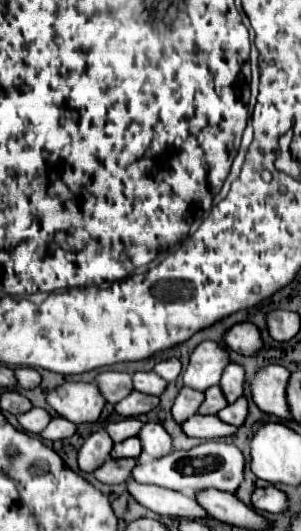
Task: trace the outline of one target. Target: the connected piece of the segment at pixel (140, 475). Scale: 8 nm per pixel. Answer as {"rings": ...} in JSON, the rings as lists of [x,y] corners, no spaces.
{"rings":[[[208,440],[188,452],[170,452],[162,458],[138,458],[132,468],[132,478],[142,484],[158,484],[162,488],[178,490],[182,494],[192,494],[202,488],[218,488],[224,492],[236,492],[238,484],[244,476],[244,456],[234,444],[226,444],[220,440]]]}

